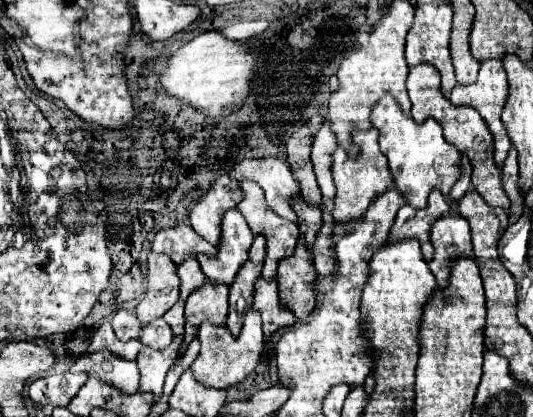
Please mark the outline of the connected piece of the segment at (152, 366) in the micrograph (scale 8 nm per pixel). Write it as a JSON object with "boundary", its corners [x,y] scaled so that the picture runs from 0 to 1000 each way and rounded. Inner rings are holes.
{"boundary":[[[325,808],[325,823],[306,847],[291,847],[287,837],[268,832],[257,856],[257,875],[261,875],[261,894],[265,894],[261,938],[283,942],[287,962],[295,962],[295,952],[302,952],[310,899],[336,851],[340,818],[343,818],[340,808]]]}

